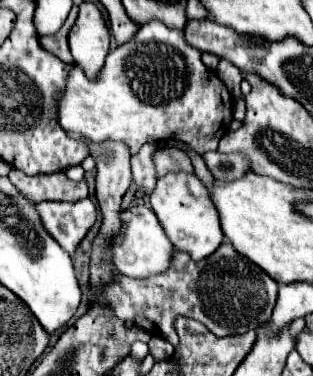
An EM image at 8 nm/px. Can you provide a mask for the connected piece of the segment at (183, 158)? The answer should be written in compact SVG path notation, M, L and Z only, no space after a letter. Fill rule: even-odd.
M162 146L154 152L154 168L156 168L158 178L162 178L168 172L178 172L178 170L192 172L190 158L182 150L172 148L172 146Z

